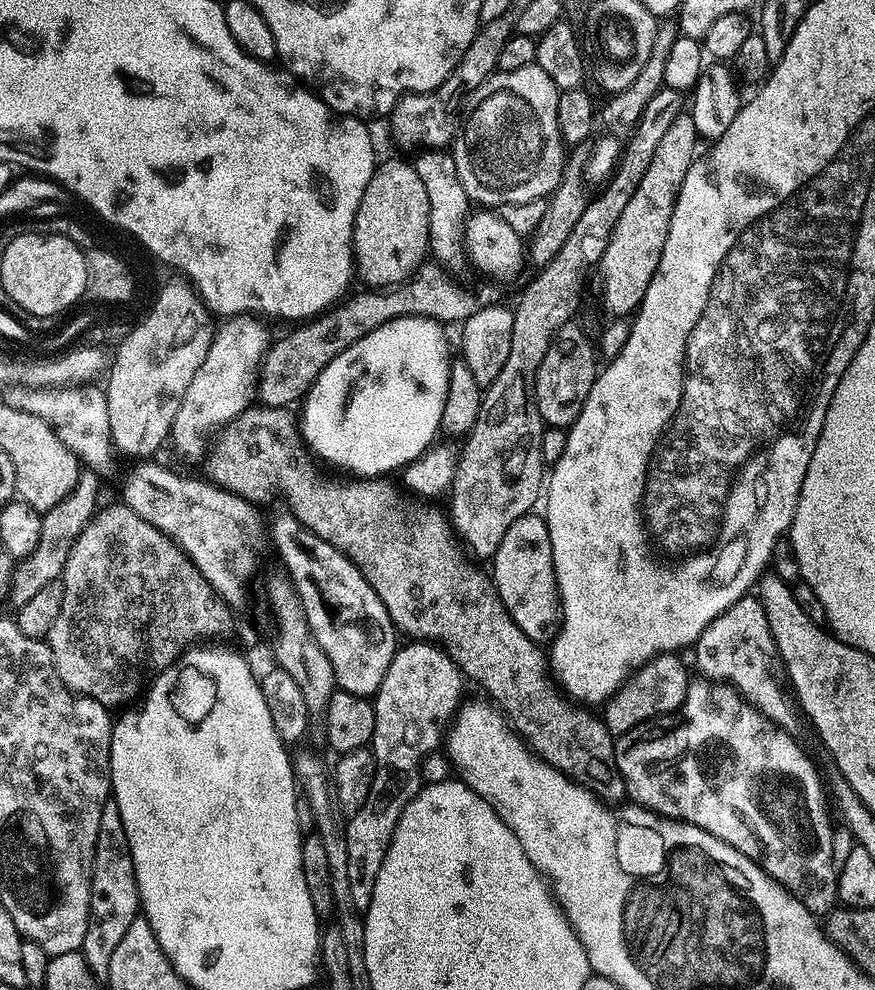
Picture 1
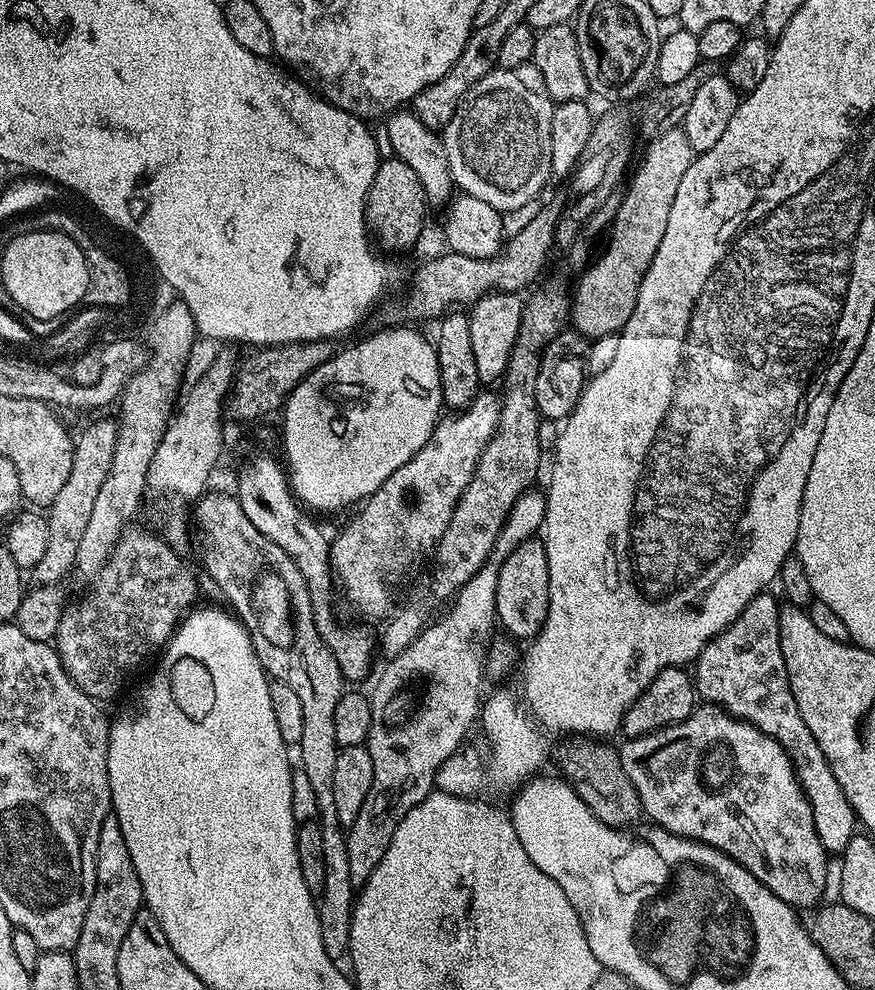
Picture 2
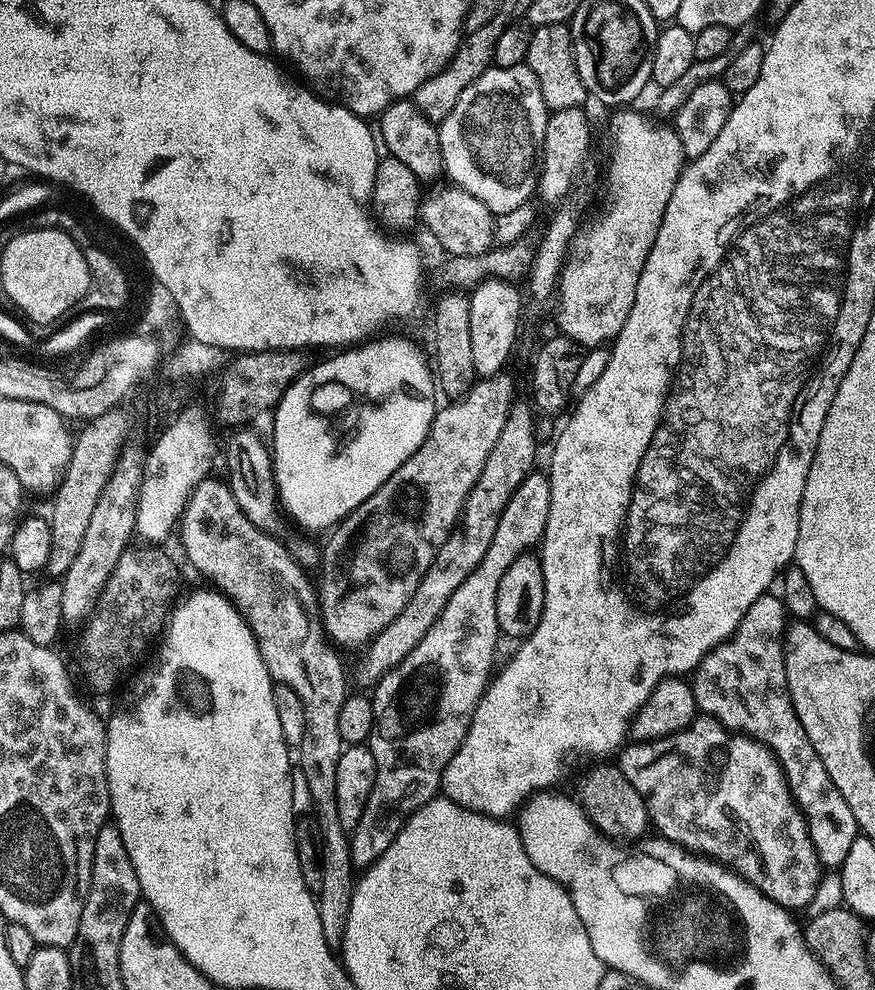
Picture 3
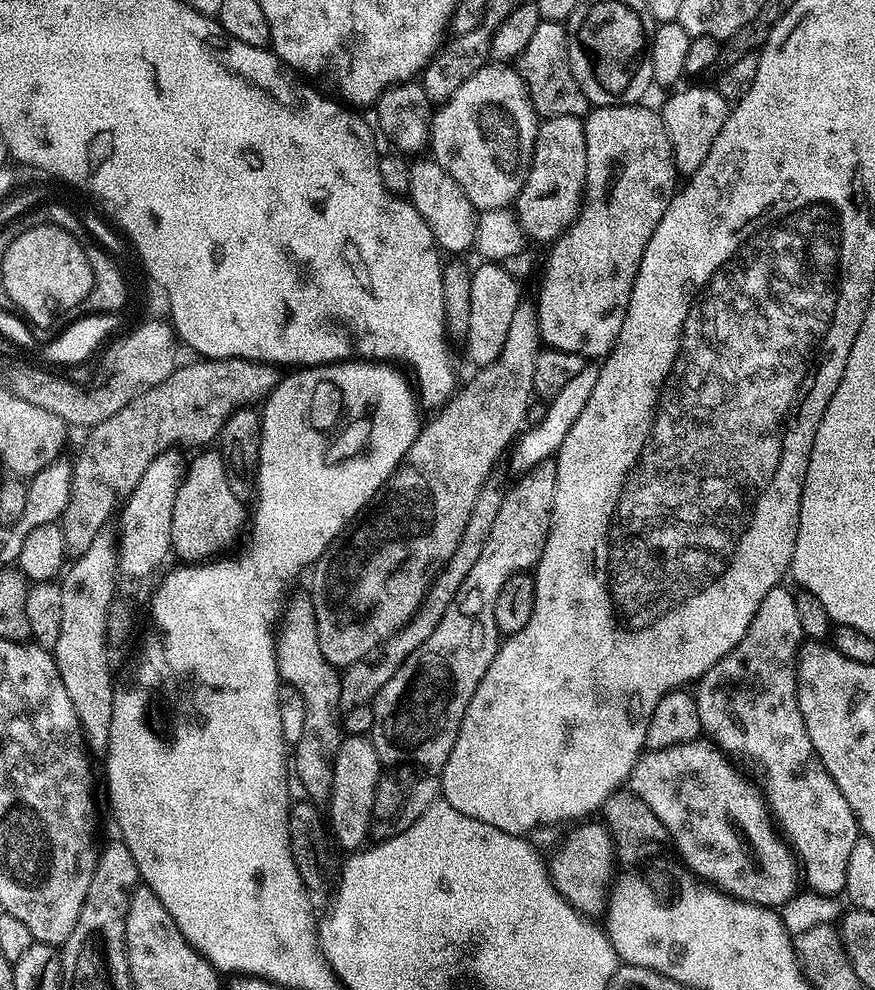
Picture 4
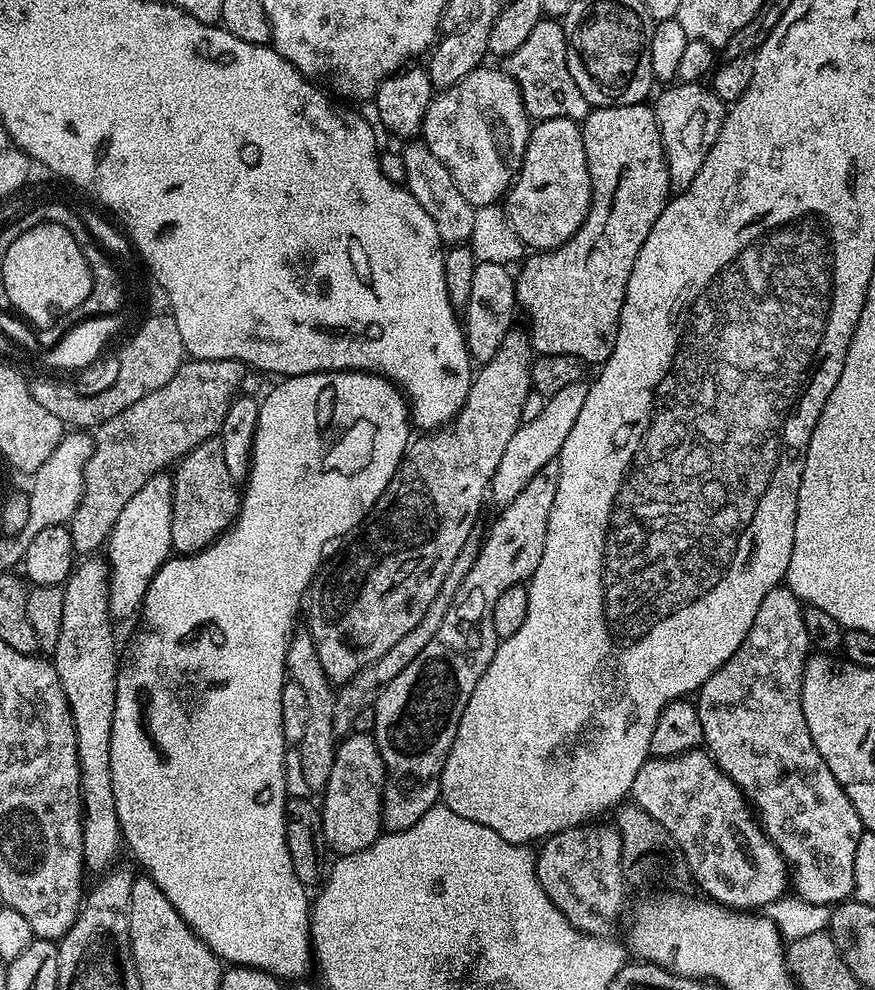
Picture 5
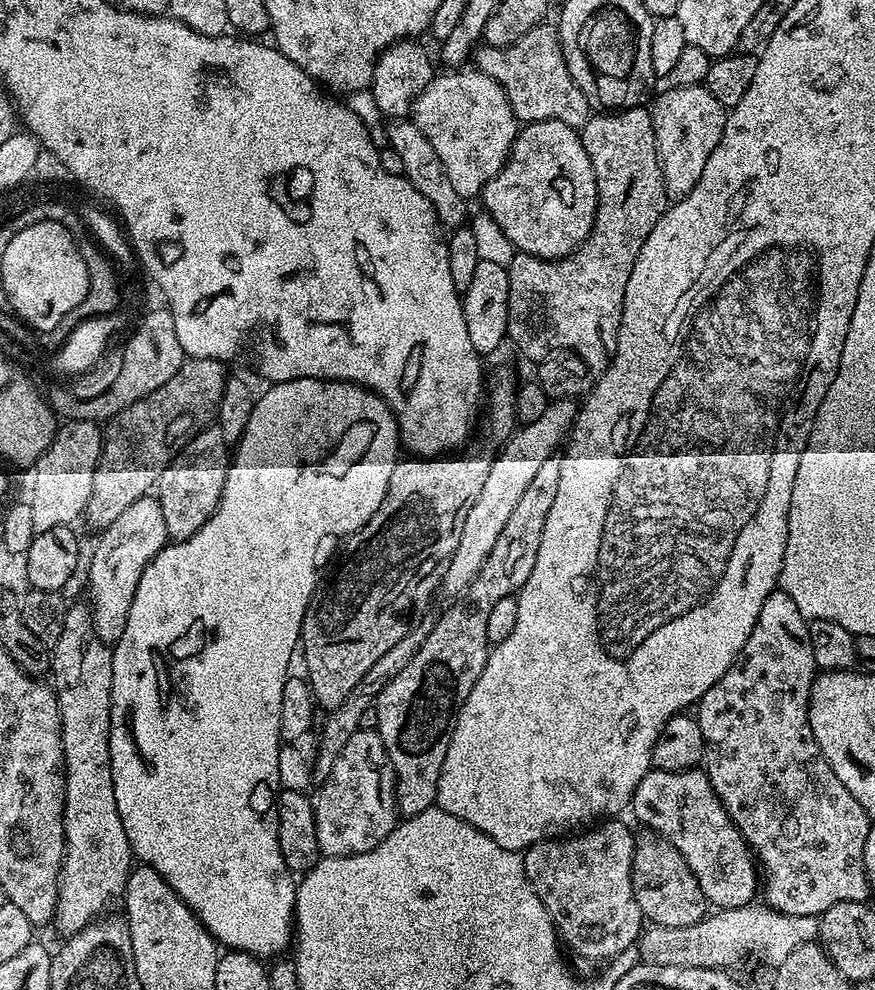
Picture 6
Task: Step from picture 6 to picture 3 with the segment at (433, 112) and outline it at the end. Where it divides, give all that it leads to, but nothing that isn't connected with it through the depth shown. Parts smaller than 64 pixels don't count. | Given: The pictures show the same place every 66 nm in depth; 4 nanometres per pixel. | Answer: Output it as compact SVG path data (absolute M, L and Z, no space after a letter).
M527 63L509 68L488 68L477 80L470 82L466 90L462 90L458 102L454 102L454 110L439 121L443 175L462 190L474 194L474 198L478 198L478 202L496 216L518 210L518 206L533 199L536 191L538 161L542 155L549 115L538 78L534 78L534 70L530 70Z

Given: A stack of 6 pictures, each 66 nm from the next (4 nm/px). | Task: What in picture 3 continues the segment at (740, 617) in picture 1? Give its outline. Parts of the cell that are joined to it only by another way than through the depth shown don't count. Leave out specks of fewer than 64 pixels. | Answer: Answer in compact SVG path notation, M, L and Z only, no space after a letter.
M765 594L759 596L746 610L742 622L734 630L730 640L710 650L706 658L691 673L690 683L696 699L696 707L705 717L716 720L733 734L749 736L752 740L766 745L776 755L780 769L788 781L788 790L804 816L808 827L810 842L821 865L825 869L838 870L842 862L846 862L846 853L858 835L856 819L850 814L850 806L846 806L846 798L838 794L838 786L826 774L826 766L822 766L822 758L818 758L818 750L810 746L810 738L806 738L806 730L802 730L802 722L798 722L798 714L794 710L794 702L788 693L786 670L784 669L784 633L790 623L790 617L784 601L779 595Z

